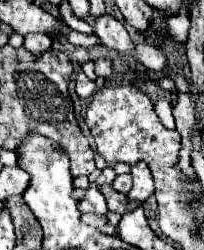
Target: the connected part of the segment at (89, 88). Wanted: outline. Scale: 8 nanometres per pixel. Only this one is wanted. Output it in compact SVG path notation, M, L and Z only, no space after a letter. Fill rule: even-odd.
M79 72L77 74L77 96L79 98L89 98L93 92L95 92L95 82L93 80L89 80L83 72Z

